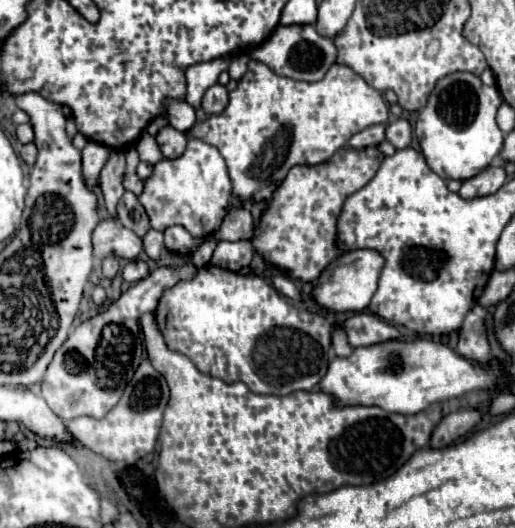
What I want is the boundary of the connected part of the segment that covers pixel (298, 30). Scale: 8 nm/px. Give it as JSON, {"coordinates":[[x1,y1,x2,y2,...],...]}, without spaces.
{"coordinates":[[280,25,274,29,274,33,268,39,264,39,264,43,256,45,250,51,250,57,268,65,276,75,298,79,298,81,318,81,326,75,330,65,336,61,336,51,338,49,334,45,334,39,322,37,312,25,304,25,304,27]]}

